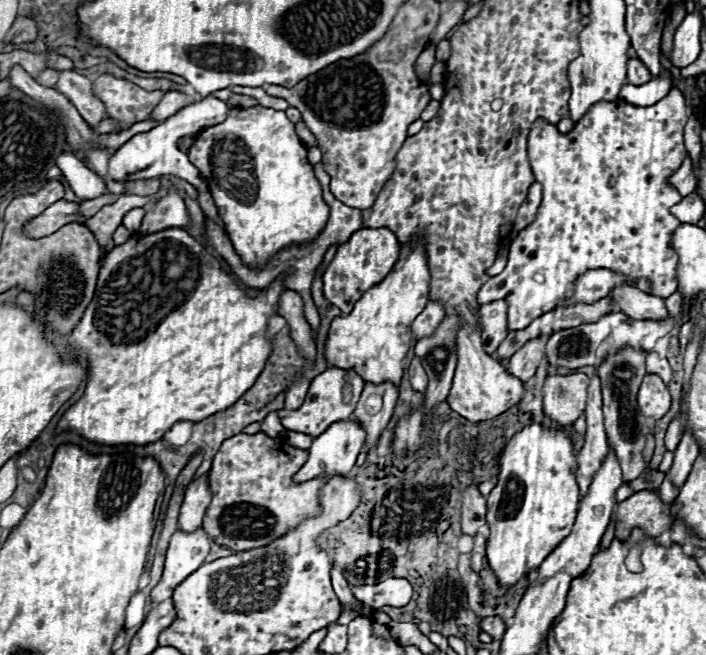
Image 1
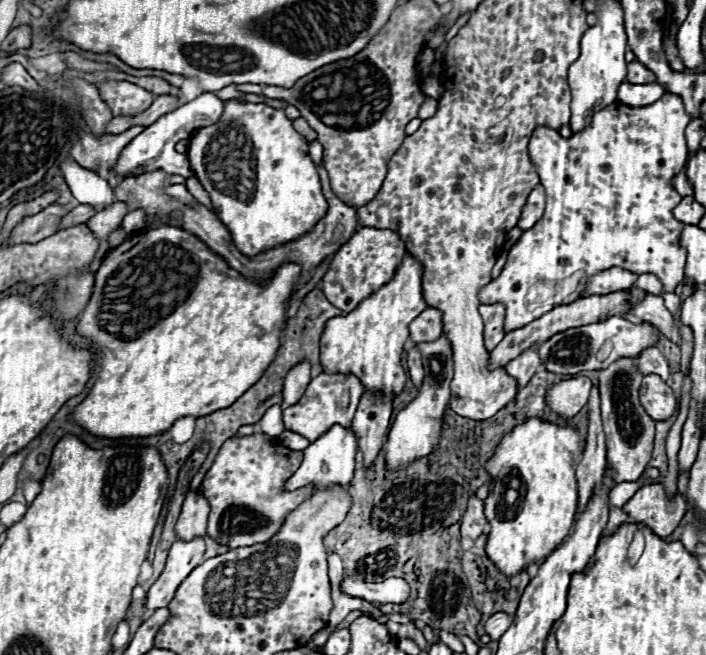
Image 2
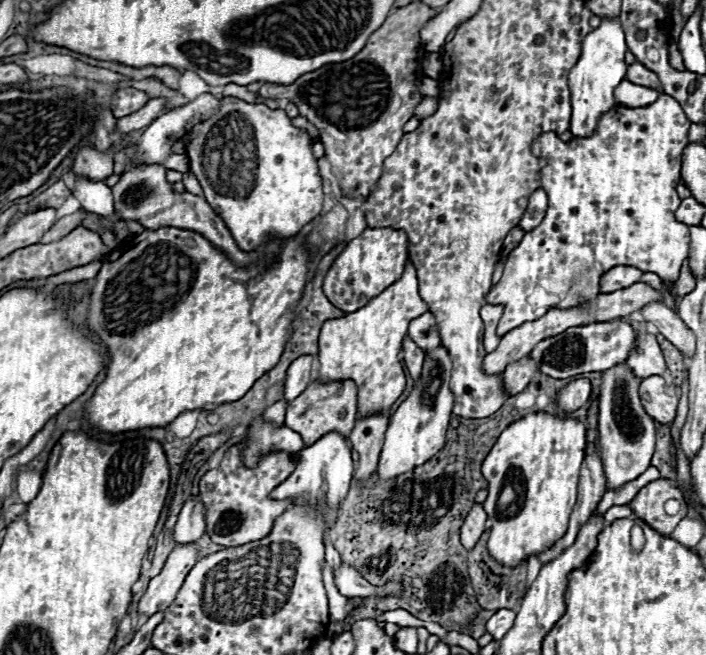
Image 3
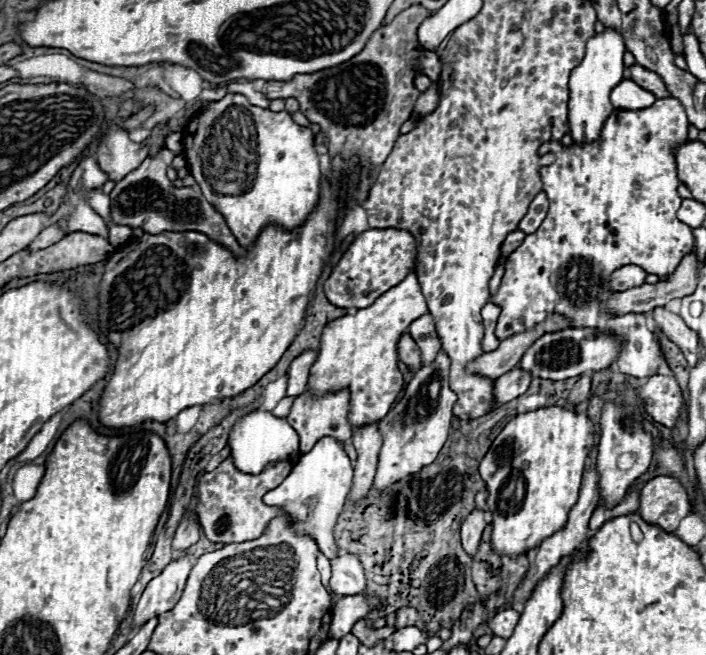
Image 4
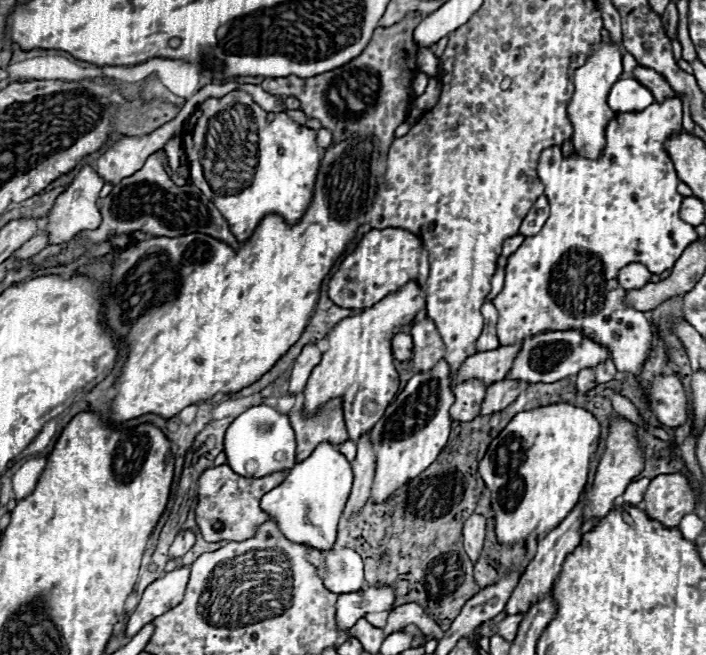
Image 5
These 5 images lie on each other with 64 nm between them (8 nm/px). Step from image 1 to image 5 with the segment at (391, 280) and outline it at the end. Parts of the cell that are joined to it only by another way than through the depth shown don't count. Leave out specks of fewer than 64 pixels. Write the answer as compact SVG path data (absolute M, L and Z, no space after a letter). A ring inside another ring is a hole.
M408 282L404 290L388 294L376 306L340 320L328 334L330 348L322 354L320 364L312 370L308 384L304 388L304 414L312 416L324 408L326 402L340 398L344 422L348 428L348 438L356 440L366 434L384 414L388 402L398 392L398 372L394 368L390 336L396 334L398 326L408 324L424 308L420 298L420 288L416 282Z

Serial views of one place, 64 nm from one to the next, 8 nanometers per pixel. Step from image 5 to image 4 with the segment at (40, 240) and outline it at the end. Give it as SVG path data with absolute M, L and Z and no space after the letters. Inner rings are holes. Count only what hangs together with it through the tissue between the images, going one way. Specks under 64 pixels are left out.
M48 226L48 228L44 228L44 230L36 236L36 240L34 240L26 250L28 250L28 252L42 250L42 248L46 248L46 246L50 246L50 244L56 244L62 236L64 236L64 234L62 234L62 230L60 230L58 226Z

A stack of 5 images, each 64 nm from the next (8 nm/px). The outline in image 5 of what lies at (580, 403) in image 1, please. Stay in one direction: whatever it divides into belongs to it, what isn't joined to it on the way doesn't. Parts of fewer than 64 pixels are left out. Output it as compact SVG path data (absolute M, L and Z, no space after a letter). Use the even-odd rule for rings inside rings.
M584 368L578 372L578 380L576 380L576 388L578 392L586 392L586 390L592 390L596 386L596 378L594 378L594 370L592 368Z

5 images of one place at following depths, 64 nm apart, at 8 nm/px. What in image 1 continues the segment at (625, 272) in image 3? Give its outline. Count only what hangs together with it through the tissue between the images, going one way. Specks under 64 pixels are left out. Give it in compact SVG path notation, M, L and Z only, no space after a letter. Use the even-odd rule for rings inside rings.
M588 270L584 274L580 274L580 278L576 278L574 282L574 294L568 302L560 302L558 306L570 306L576 302L596 302L596 298L606 298L610 294L610 290L624 286L624 284L632 284L630 278L612 272L612 270Z

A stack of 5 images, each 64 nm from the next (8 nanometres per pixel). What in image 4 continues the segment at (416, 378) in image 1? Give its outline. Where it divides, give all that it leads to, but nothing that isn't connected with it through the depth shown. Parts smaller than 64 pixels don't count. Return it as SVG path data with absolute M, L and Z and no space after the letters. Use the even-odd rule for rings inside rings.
M402 334L398 340L398 358L400 362L408 364L414 372L420 368L420 354L416 352L416 344L410 334Z

